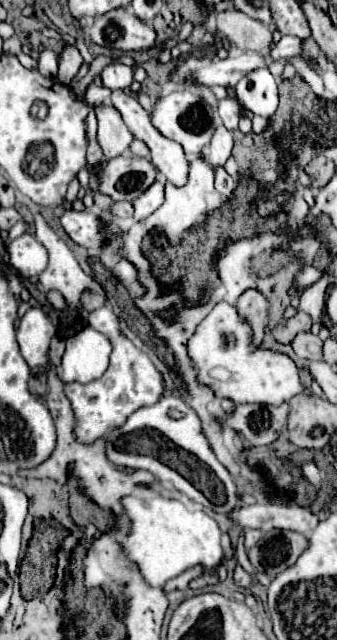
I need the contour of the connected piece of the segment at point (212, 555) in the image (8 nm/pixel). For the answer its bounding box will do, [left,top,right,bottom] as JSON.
[123,491,223,587]

